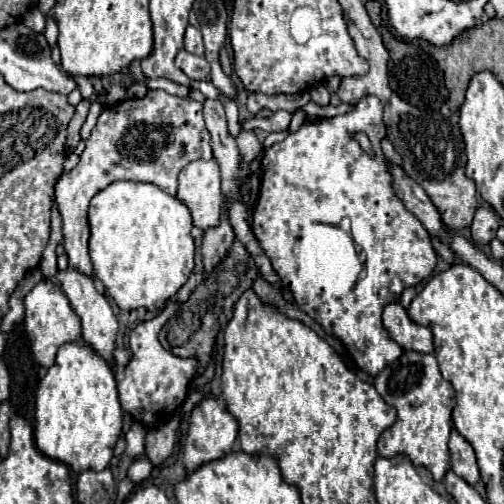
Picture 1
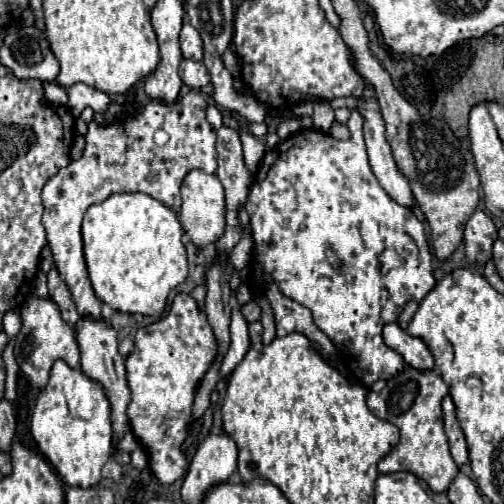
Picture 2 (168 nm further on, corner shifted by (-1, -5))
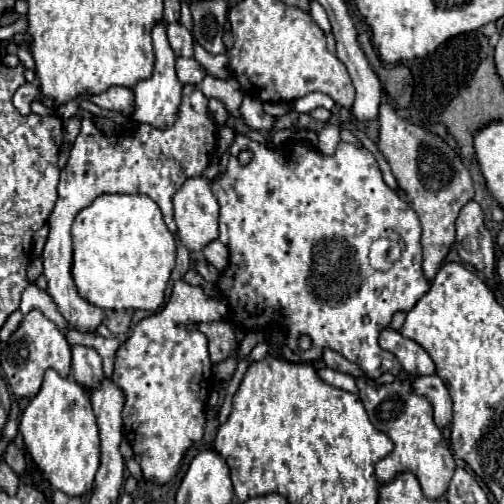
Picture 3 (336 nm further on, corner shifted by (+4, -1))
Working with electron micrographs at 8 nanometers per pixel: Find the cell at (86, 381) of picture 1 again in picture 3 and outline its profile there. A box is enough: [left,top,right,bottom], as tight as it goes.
[20,368,100,496]

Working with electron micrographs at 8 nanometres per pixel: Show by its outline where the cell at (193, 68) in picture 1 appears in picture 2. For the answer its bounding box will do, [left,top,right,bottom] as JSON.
[179,60,209,90]

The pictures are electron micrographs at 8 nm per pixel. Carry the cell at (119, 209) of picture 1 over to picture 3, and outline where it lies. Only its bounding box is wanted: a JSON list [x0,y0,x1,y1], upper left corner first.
[72,194,176,310]

